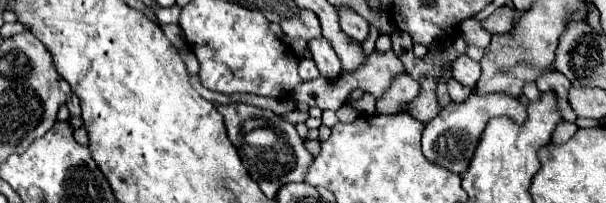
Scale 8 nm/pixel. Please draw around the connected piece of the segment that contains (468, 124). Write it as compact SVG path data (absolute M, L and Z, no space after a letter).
M472 94L466 102L460 102L460 104L450 102L446 108L442 108L442 112L432 122L428 122L428 126L422 132L424 156L430 162L436 162L438 166L448 168L450 172L464 174L472 162L472 156L476 152L476 146L482 138L482 132L488 120L496 116L506 116L516 124L524 124L524 120L528 118L526 104L520 98L512 98L508 94Z

